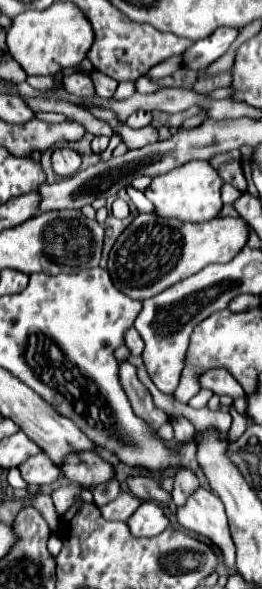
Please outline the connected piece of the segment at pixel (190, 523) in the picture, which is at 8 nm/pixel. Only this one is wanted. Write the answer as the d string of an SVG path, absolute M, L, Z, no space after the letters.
M205 487L193 491L187 497L185 505L177 507L177 521L185 529L211 539L221 549L227 567L235 565L235 545L229 535L225 509L221 499L213 495L213 491Z

